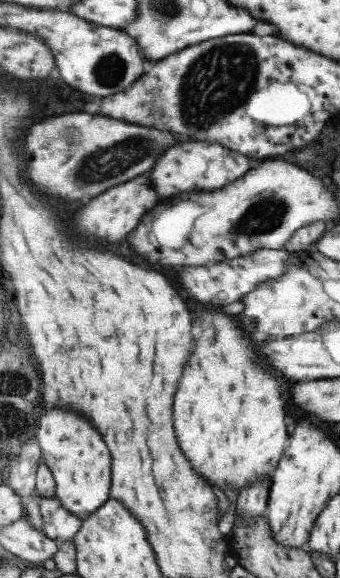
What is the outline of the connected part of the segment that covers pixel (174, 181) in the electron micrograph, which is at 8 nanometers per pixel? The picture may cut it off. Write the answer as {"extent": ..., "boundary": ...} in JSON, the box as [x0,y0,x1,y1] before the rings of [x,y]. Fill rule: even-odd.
{"extent":[150,142,250,196],"boundary":[[[184,142],[172,146],[162,154],[158,166],[154,166],[150,178],[154,178],[153,186],[158,186],[158,194],[162,196],[176,196],[190,190],[218,190],[238,178],[242,178],[250,170],[250,158],[228,150],[220,144],[208,142]]]}

